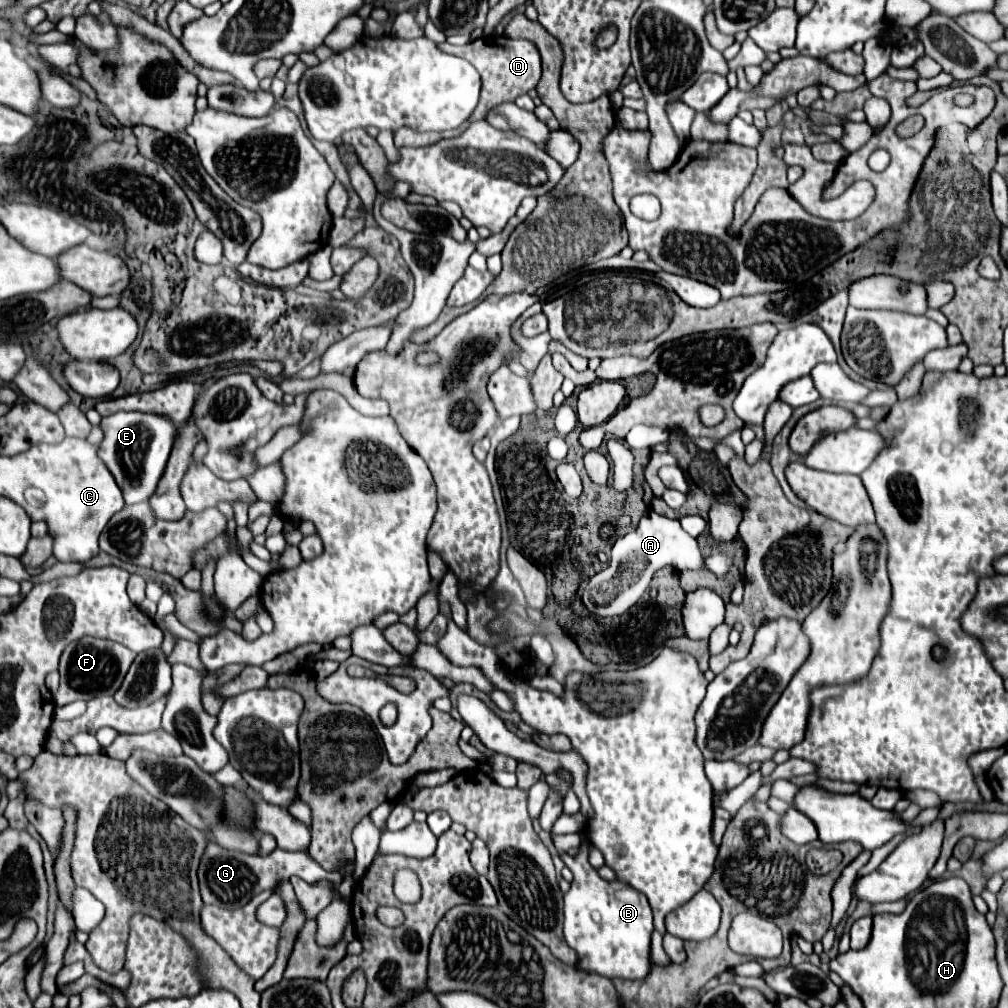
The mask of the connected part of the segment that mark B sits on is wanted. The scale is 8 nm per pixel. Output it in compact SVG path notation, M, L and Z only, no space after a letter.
M583 846L579 856L561 856L565 866L573 872L571 890L565 894L565 940L567 944L579 954L579 968L587 972L597 972L607 978L631 978L641 980L649 970L649 958L651 958L651 932L653 932L653 914L651 906L647 902L647 896L635 888L631 888L625 882L605 882L597 870L587 860L587 848Z

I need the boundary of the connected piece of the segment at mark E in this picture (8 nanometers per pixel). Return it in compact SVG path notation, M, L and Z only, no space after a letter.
M115 412L101 420L103 442L99 444L99 458L107 464L117 486L123 492L125 504L149 500L163 474L167 458L175 440L175 424L163 414L147 412Z

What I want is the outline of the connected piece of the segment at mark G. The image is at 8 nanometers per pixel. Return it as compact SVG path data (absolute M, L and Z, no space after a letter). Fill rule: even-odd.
M209 842L203 854L203 862L199 864L199 886L201 886L201 896L205 904L235 910L235 908L243 908L253 896L277 886L279 880L291 878L293 874L303 878L305 882L317 882L317 880L327 878L327 880L333 880L335 886L339 886L343 880L337 872L325 872L315 860L311 860L307 852L287 854L285 850L275 848L267 856L249 856L249 854L223 850L219 844ZM247 890L249 890L249 898L247 898Z

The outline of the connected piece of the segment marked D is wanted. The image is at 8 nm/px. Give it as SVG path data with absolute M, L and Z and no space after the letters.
M483 36L479 40L473 40L473 42L465 44L465 46L451 46L449 42L443 42L443 44L437 44L437 48L447 52L447 54L455 54L455 56L461 56L461 58L469 60L475 66L475 70L481 74L481 82L483 82L481 98L479 98L477 108L469 116L469 120L463 122L467 126L475 120L485 118L485 114L493 106L497 106L501 102L513 102L517 96L527 94L539 82L541 58L539 58L535 46L527 40L511 40L511 38L505 38L505 36Z

